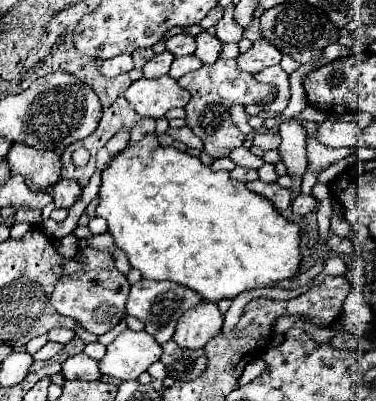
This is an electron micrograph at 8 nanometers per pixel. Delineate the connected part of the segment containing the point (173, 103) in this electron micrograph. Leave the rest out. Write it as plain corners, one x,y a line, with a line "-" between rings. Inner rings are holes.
170,76
146,80
140,78
132,82
126,90
128,102
144,118
162,118
172,108
182,108
190,100
190,92
180,88

